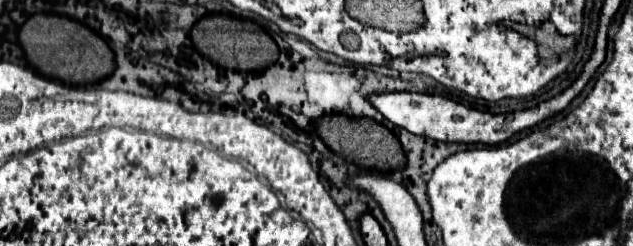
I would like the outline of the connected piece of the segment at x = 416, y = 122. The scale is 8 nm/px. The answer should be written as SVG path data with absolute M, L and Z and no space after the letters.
M599 22L599 32L597 32L597 38L595 38L595 50L591 54L591 60L585 64L581 76L577 78L577 82L565 90L563 94L547 100L547 102L541 102L539 106L535 108L529 108L529 110L521 110L521 112L515 112L513 114L513 120L505 124L505 116L499 114L499 116L493 116L493 114L485 114L485 112L479 112L479 110L471 110L459 102L453 102L453 100L447 100L443 96L435 96L435 94L413 94L413 92L389 92L389 94L375 94L371 96L371 104L387 118L391 120L395 126L401 126L413 134L419 134L419 136L427 136L427 138L433 138L433 140L439 140L439 142L457 142L457 144L489 144L489 146L495 146L495 144L501 144L505 140L509 140L513 134L525 130L525 128L533 128L537 126L539 122L543 122L545 118L551 118L559 112L563 112L579 94L581 90L587 86L587 82L591 80L591 76L595 74L595 70L605 62L605 52L607 52L607 32L609 32L609 26L611 22Z

